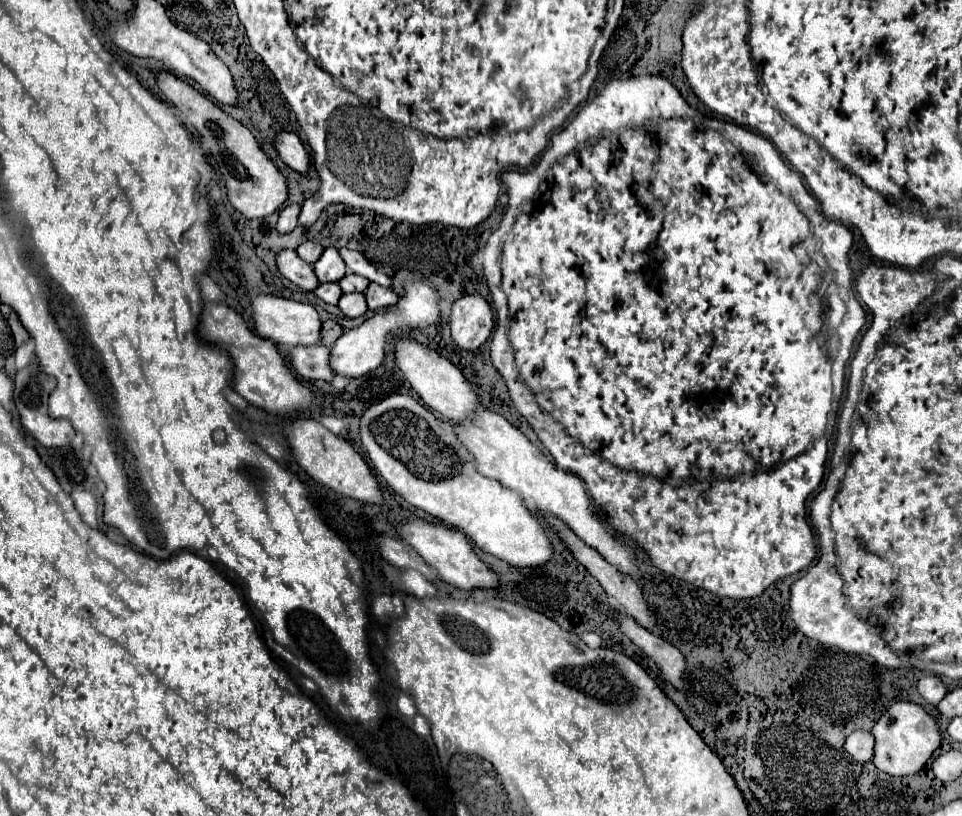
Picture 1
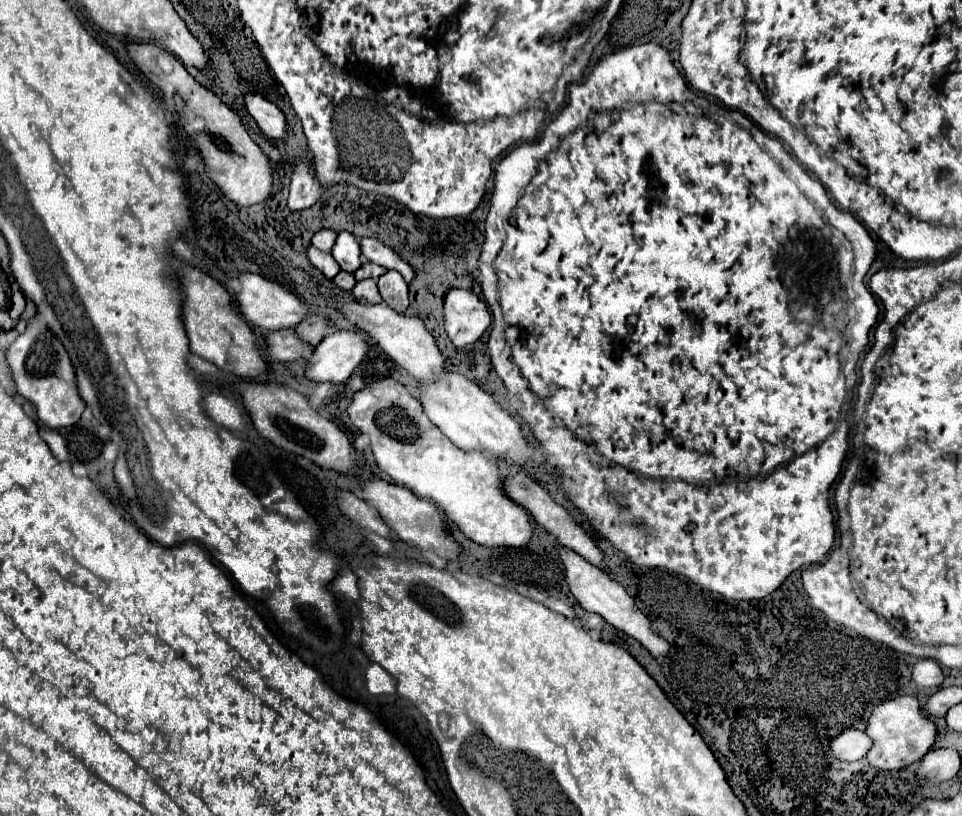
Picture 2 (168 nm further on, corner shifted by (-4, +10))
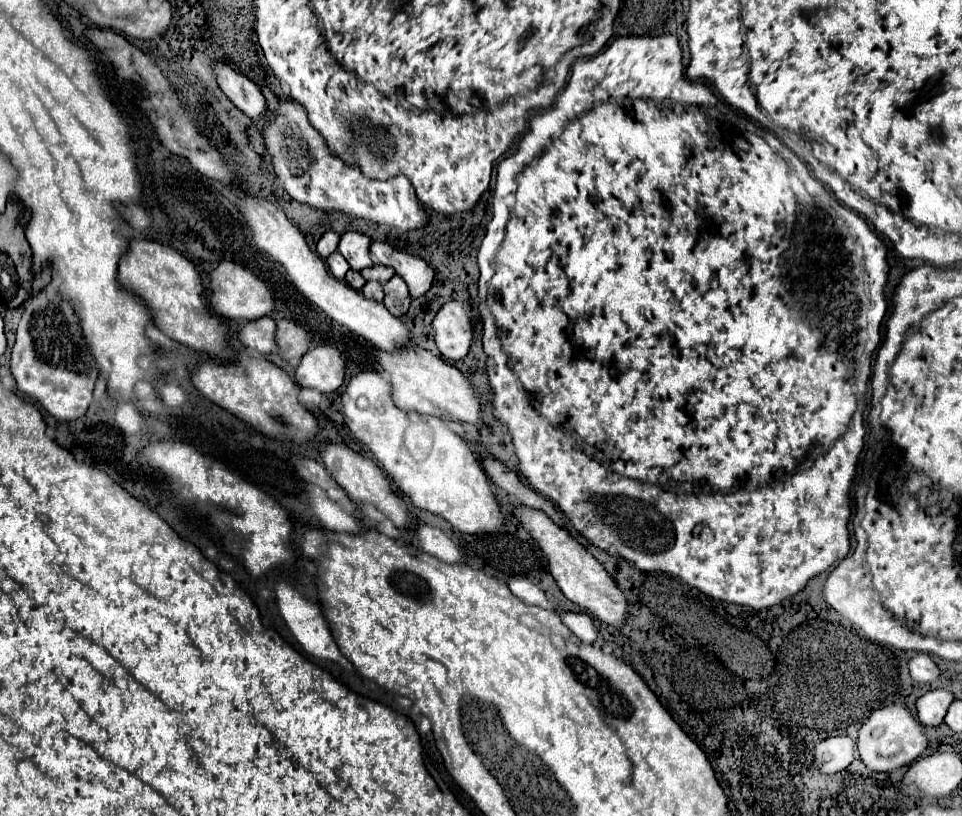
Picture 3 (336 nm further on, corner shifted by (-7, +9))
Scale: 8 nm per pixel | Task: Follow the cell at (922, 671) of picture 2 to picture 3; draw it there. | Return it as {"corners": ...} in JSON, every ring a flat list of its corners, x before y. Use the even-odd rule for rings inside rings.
{"corners":[[919,653,909,661,909,671,917,683,933,683,941,675,935,661,925,653]]}

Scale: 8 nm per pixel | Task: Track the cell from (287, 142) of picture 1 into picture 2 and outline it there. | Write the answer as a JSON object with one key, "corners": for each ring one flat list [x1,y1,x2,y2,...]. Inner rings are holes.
{"corners":[[246,94,244,96,244,108,248,114,256,120,258,128,268,136,268,138,284,138,286,136,286,118,284,114,266,100,260,94]]}

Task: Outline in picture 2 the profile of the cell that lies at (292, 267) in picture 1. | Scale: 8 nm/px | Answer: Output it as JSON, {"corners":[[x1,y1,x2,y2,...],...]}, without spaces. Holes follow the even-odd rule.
{"corners":[[310,246,308,248,308,258,310,258,310,262,326,276,326,278,334,278,338,272,340,272,340,266,338,266,338,262,332,258,332,254,328,254,328,252,320,252,320,250,316,250,314,246]]}

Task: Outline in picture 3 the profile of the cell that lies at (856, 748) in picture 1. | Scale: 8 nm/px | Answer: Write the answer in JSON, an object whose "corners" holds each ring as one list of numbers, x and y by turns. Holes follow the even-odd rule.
{"corners":[[829,737,815,747,815,759,821,773,833,775,851,765,857,755,857,741,851,737]]}

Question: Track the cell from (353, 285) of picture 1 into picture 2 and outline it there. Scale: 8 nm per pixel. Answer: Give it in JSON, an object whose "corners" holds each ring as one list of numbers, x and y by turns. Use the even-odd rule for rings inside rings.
{"corners":[[366,262,366,264,362,264,356,272,354,272,354,276,356,276,356,280,364,280,364,278,380,278,382,274,386,274,386,268,382,268,382,266,378,266,378,264,372,264,372,262]]}

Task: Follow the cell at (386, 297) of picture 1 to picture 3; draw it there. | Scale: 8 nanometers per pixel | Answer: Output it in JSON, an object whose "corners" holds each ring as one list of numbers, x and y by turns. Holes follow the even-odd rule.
{"corners":[[393,275,385,285,385,307,395,315,395,317,401,317,407,313,409,309,409,303,411,303,411,297,409,297,409,291,407,291,407,285,403,281,403,277,397,277]]}

